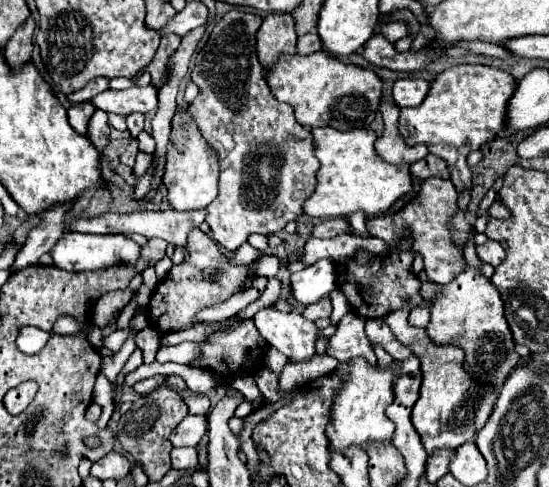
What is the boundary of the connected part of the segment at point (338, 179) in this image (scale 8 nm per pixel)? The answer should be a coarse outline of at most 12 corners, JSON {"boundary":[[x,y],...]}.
{"boundary":[[314,128],[312,218],[376,216],[412,188],[370,128]]}

